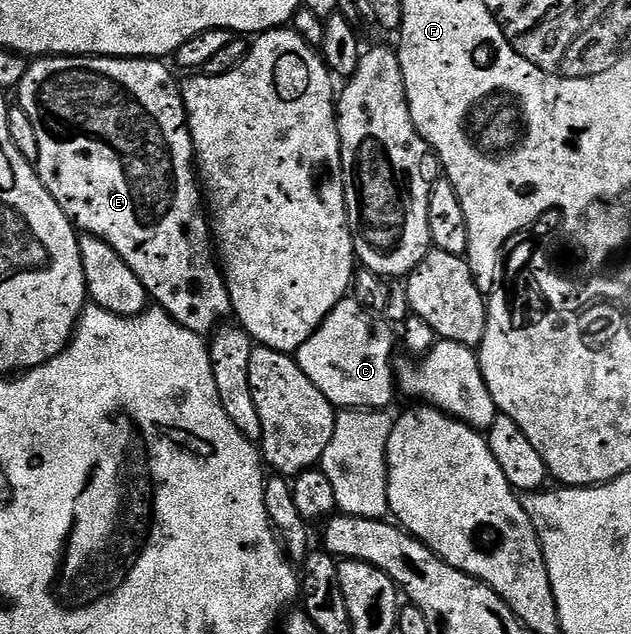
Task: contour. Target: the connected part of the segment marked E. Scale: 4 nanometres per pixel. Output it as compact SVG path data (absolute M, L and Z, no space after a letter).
M51 57L35 58L25 68L24 78L18 86L20 101L18 107L26 111L30 123L38 139L38 155L35 159L36 174L42 179L46 191L62 207L62 211L81 234L88 234L100 240L108 241L125 260L126 266L138 277L145 288L147 296L159 308L164 309L182 327L201 335L213 332L221 323L229 320L232 304L228 294L228 286L224 284L224 274L217 258L214 256L214 241L210 236L210 221L202 204L202 189L198 184L198 173L194 168L192 140L188 130L188 112L184 109L184 100L180 94L181 82L172 78L173 70L167 69L160 59L142 57Z

